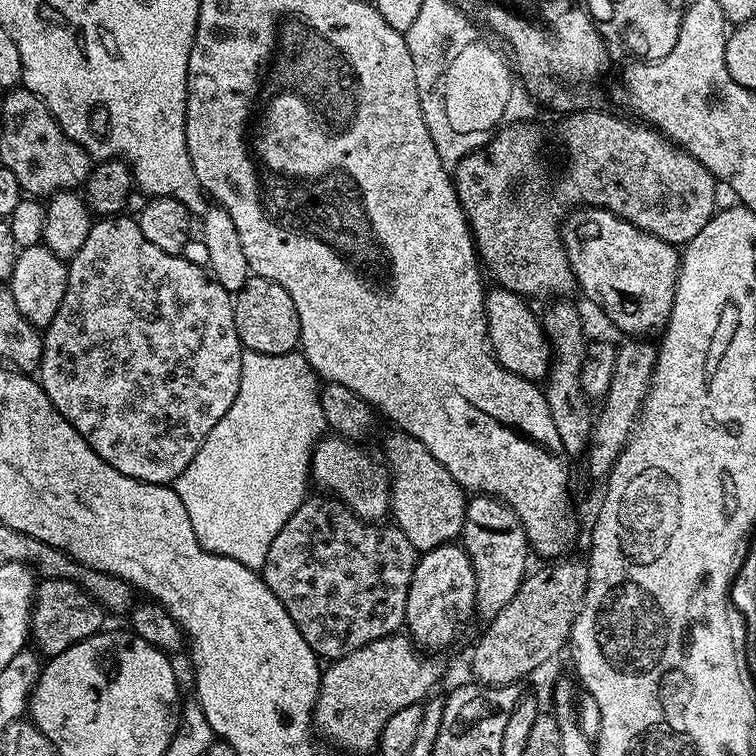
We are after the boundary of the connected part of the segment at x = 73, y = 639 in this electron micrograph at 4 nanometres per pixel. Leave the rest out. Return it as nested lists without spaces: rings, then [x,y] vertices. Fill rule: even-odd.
[[[44,578],[39,581],[32,601],[32,620],[30,623],[30,640],[37,653],[51,658],[62,654],[70,646],[82,642],[85,633],[80,632],[80,624],[89,633],[101,631],[105,627],[103,608],[84,588],[72,580],[54,580]]]

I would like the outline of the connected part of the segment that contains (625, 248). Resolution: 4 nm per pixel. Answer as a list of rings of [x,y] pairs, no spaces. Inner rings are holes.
[[[581,207],[565,219],[562,229],[564,249],[576,275],[579,291],[596,308],[604,311],[604,316],[628,338],[644,338],[657,328],[663,329],[674,306],[674,294],[680,274],[681,253],[677,245],[668,244],[654,234],[644,232],[638,226],[618,218],[604,208]]]

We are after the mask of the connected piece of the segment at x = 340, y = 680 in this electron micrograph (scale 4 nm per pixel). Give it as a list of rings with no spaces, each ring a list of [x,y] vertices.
[[[397,634],[370,642],[340,660],[331,661],[320,677],[315,731],[325,741],[336,743],[348,752],[368,752],[371,748],[373,751],[380,743],[386,722],[390,722],[402,706],[421,703],[439,682],[444,668],[432,656],[435,655],[421,651],[407,635]]]

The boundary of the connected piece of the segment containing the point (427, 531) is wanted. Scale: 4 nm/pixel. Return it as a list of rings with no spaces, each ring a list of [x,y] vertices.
[[[399,430],[393,433],[383,456],[390,469],[390,512],[393,517],[396,515],[395,527],[400,528],[406,538],[410,538],[417,553],[423,554],[439,544],[455,541],[463,533],[469,497],[450,470],[446,470],[446,466],[442,466],[442,462],[438,462],[430,450],[426,450],[422,441],[405,436]]]

